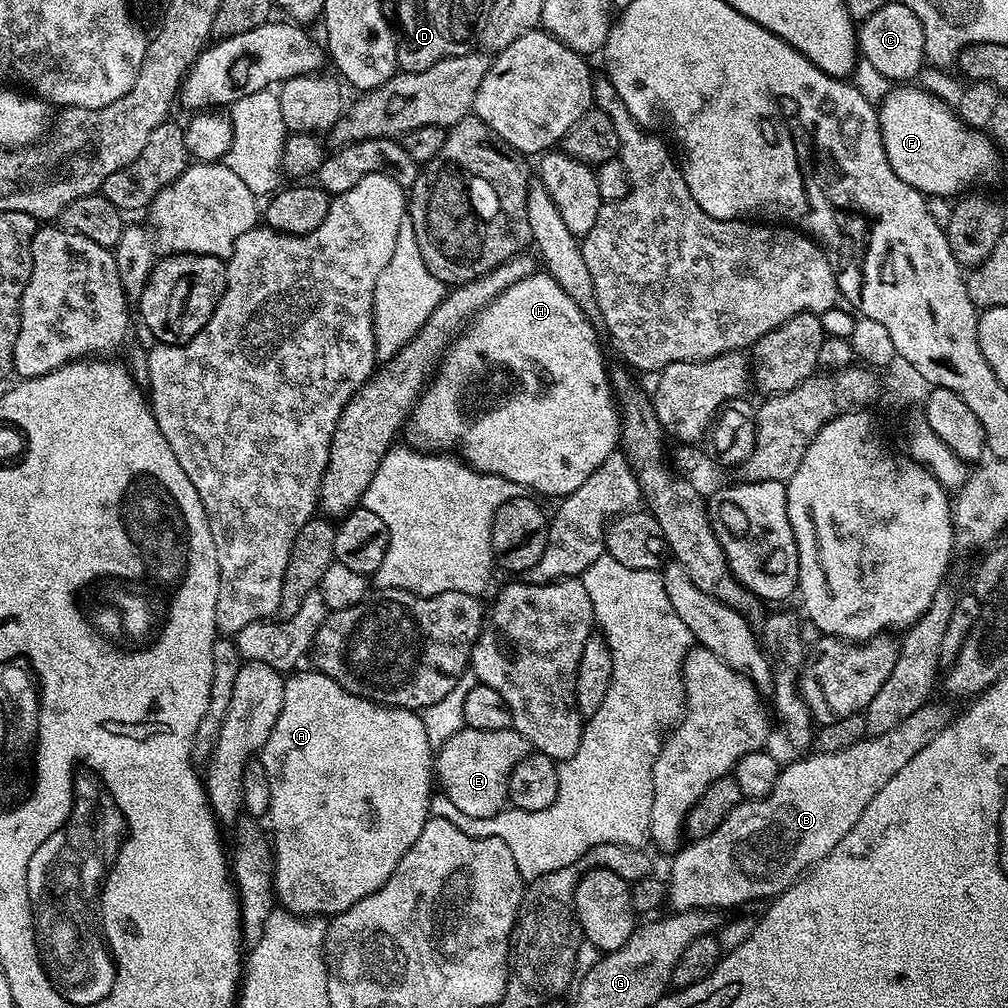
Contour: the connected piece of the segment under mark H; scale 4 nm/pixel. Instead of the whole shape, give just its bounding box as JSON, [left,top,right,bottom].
[410,270,620,498]

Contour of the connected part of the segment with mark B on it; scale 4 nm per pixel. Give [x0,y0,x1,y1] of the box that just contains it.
[666,702,954,912]

